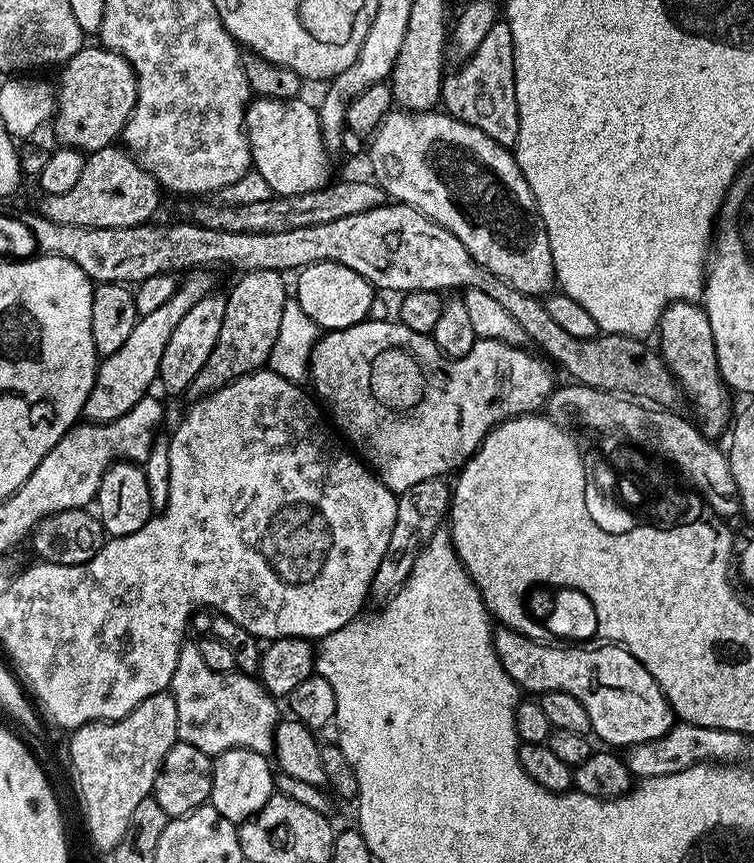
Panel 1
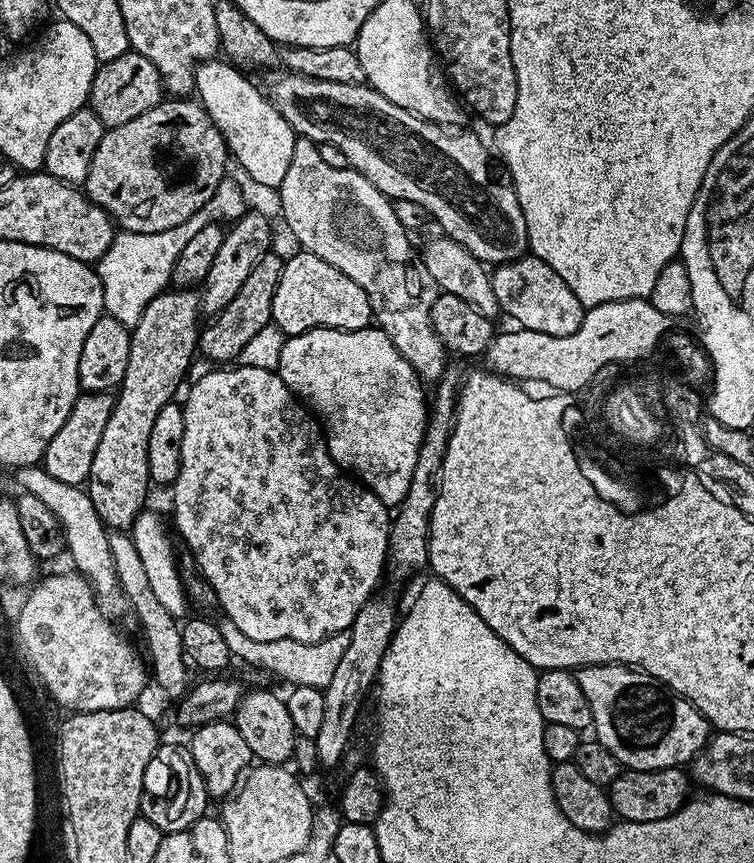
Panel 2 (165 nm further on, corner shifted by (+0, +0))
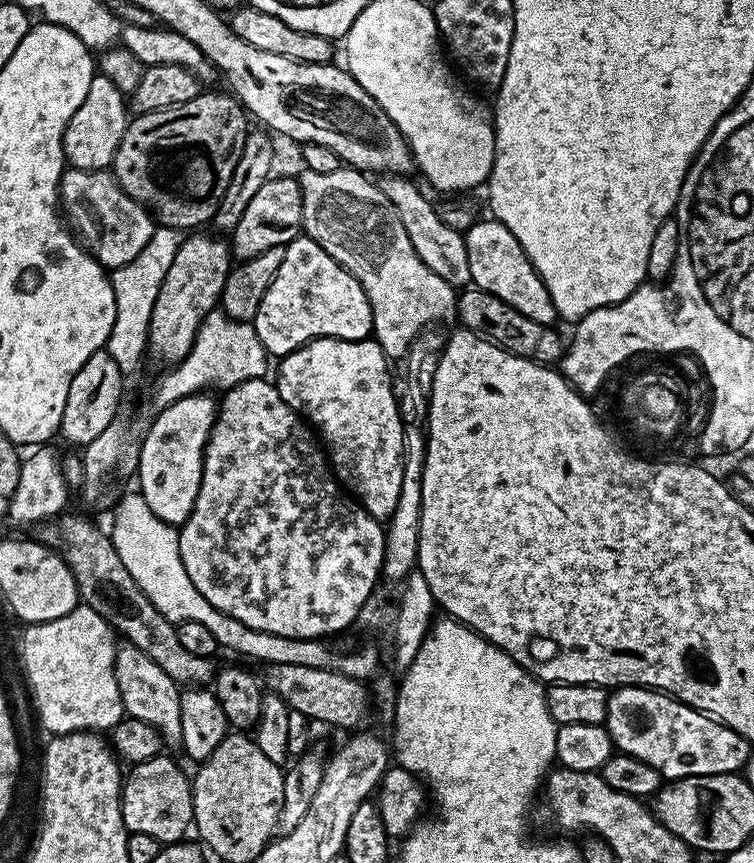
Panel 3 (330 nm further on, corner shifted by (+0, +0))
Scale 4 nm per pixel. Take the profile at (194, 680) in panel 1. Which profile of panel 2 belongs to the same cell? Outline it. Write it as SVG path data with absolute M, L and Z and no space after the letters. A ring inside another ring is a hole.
M115 556L114 570L118 574L118 582L122 586L122 590L128 599L128 606L131 615L136 615L136 620L140 623L140 628L144 631L144 640L148 643L147 659L150 661L150 676L153 681L160 683L160 688L168 696L183 697L184 693L190 688L190 679L188 680L189 665L184 657L184 647L182 646L182 638L180 637L180 624L177 617L170 614L170 610L166 610L166 606L162 606L162 602L158 602L158 597L154 594L154 590L150 590L150 581L146 579L146 569L142 567L142 558L136 556Z

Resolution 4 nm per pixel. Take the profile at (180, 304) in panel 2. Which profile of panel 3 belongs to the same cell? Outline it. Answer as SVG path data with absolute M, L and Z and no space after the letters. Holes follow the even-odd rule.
M204 234L185 235L178 246L178 254L174 254L174 262L170 262L166 278L162 278L158 298L154 302L154 314L150 314L147 355L165 360L168 366L179 362L194 346L194 338L204 317L217 311L226 278L234 267L227 239L216 234L200 235Z

